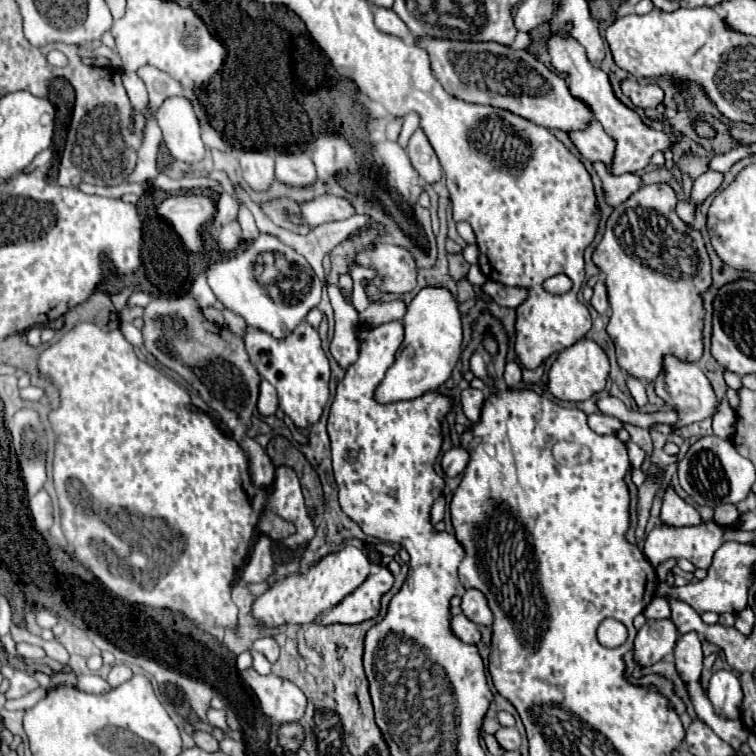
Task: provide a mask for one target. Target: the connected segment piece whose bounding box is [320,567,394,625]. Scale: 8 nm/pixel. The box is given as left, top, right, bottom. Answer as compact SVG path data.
M386 567L376 569L354 593L350 593L344 601L340 601L334 609L322 615L324 625L328 623L360 623L378 615L380 595L386 593L394 583L392 573Z

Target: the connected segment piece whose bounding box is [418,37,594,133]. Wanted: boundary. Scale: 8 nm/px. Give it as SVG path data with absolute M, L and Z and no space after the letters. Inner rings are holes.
M432 37L420 39L418 45L428 49L432 71L444 89L468 103L500 107L546 129L560 129L566 133L584 131L594 119L592 109L570 93L568 81L550 71L526 49L514 49L500 43L436 41Z

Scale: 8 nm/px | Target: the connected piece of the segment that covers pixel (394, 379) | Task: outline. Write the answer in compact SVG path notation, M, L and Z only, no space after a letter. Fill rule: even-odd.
M424 287L420 289L420 293L412 299L412 303L408 305L408 313L404 315L404 341L402 347L396 353L396 361L394 365L388 369L384 381L380 383L380 387L376 389L376 399L380 403L392 403L392 401L400 401L400 399L414 399L424 395L426 391L438 389L452 373L456 361L460 359L462 353L462 317L458 311L458 299L446 289L446 287Z

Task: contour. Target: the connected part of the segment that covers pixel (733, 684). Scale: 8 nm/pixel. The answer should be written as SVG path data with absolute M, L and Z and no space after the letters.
M720 669L712 675L708 691L706 691L714 711L724 719L740 719L740 703L742 703L742 689L740 681L732 671Z

